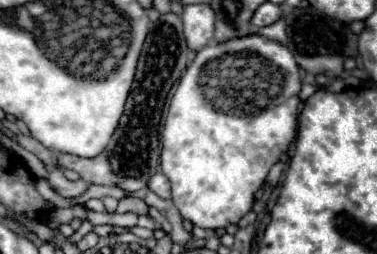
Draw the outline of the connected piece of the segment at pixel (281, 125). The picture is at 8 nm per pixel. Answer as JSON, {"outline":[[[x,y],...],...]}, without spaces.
{"outline":[[[252,33],[248,37],[236,37],[224,43],[212,43],[206,45],[202,51],[196,53],[192,65],[186,69],[186,73],[182,75],[178,89],[170,101],[170,109],[168,109],[168,117],[164,123],[164,133],[162,133],[162,155],[160,155],[160,167],[162,173],[168,177],[168,181],[172,183],[172,203],[176,205],[176,209],[182,213],[184,219],[192,221],[194,225],[202,227],[202,229],[218,229],[218,227],[228,227],[230,223],[238,223],[254,205],[254,193],[264,185],[266,175],[270,171],[270,167],[278,161],[280,153],[288,149],[288,145],[292,143],[294,135],[296,135],[296,109],[294,107],[284,107],[292,97],[298,97],[300,93],[300,71],[298,65],[292,57],[292,53],[288,51],[288,47],[270,41],[258,33]]]}

